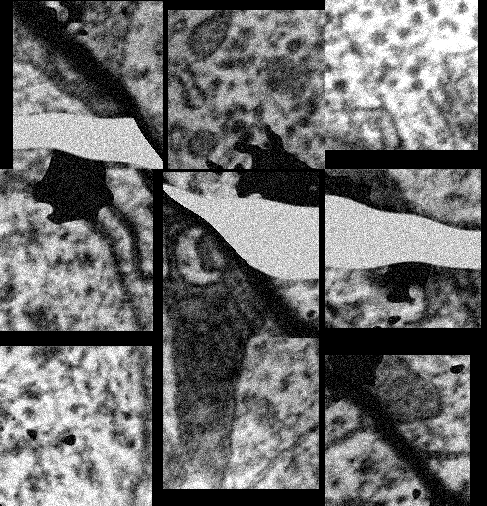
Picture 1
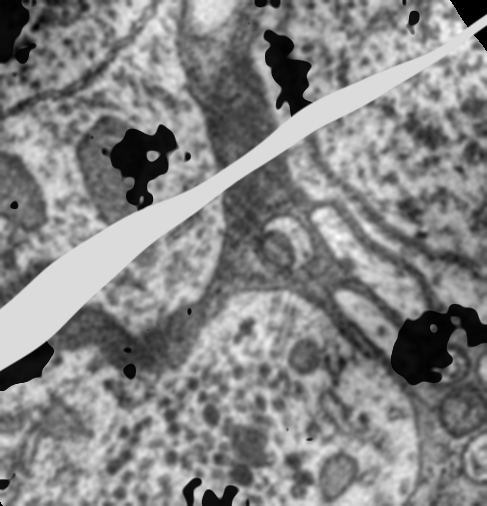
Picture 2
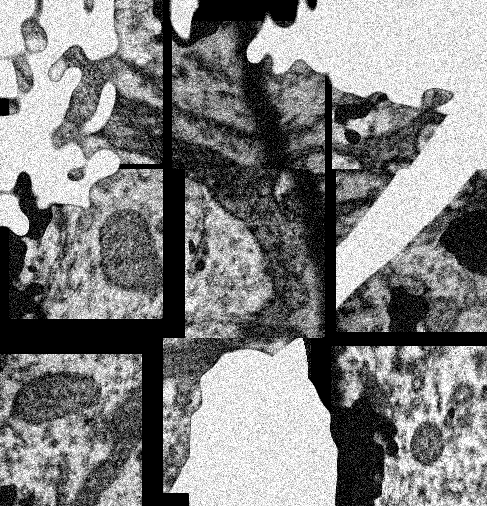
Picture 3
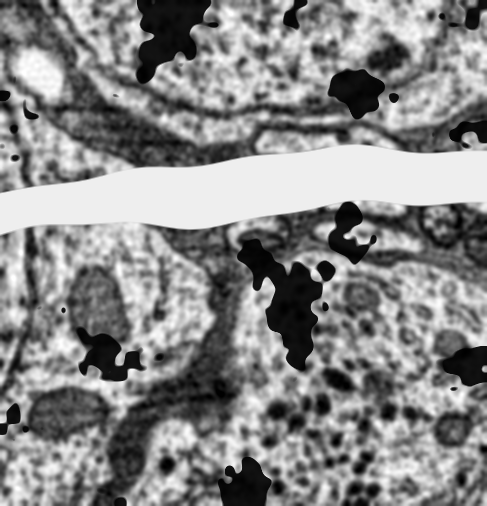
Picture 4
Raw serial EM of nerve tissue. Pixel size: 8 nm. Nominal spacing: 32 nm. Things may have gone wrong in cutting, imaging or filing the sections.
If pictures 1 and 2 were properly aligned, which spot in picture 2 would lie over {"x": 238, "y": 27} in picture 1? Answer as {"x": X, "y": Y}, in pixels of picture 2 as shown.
{"x": 308, "y": 495}

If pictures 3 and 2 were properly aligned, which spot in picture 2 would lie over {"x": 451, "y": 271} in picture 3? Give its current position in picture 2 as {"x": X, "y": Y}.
{"x": 377, "y": 435}

